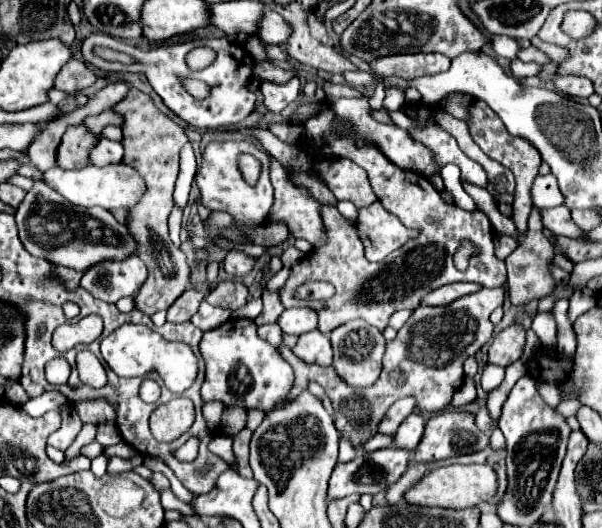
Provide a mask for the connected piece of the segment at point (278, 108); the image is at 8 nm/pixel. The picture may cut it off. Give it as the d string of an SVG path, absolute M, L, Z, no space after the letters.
M291 79L289 83L271 83L271 81L263 81L261 83L261 93L265 97L265 107L271 113L281 113L291 101L297 99L301 87L299 87L299 79Z

